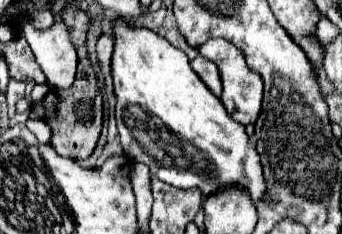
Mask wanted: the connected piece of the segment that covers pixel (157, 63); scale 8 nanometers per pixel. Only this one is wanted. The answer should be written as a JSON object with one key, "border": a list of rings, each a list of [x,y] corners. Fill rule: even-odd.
{"border":[[[116,22],[114,32],[114,54],[112,54],[112,80],[114,80],[114,94],[116,94],[116,124],[118,136],[122,142],[122,150],[128,152],[128,134],[138,132],[138,162],[148,164],[150,172],[156,174],[162,182],[190,190],[198,188],[204,196],[216,192],[220,186],[238,186],[248,190],[248,196],[254,204],[266,198],[266,180],[262,174],[262,164],[256,148],[250,144],[250,138],[242,124],[232,120],[220,102],[204,82],[200,82],[198,74],[190,70],[190,62],[186,54],[174,48],[168,40],[158,36],[156,32],[144,28],[130,28],[124,22]],[[118,112],[126,114],[126,122],[118,122]]]}

